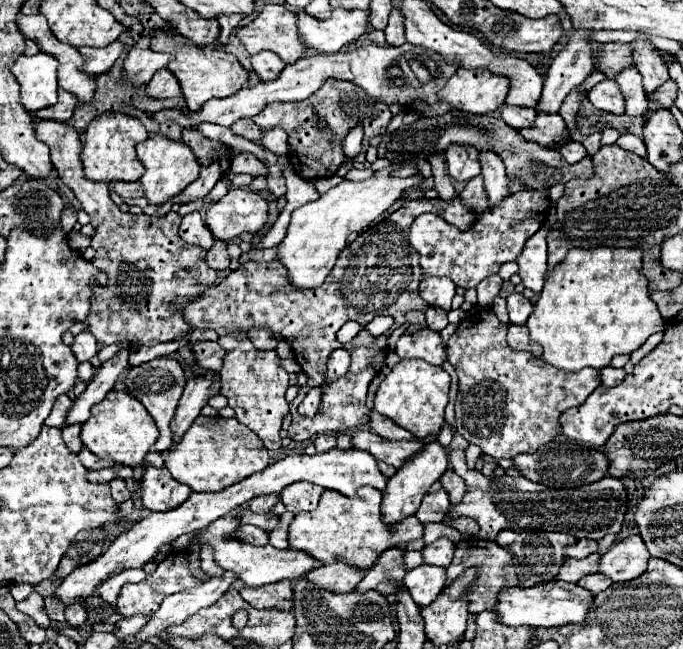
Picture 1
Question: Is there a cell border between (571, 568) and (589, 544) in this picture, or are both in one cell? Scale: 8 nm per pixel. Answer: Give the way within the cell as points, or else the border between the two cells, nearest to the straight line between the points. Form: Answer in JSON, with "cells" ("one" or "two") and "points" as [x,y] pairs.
{"cells":"two","points":[[565,558],[581,559],[588,557],[588,555],[592,555],[592,553],[598,552]]}

